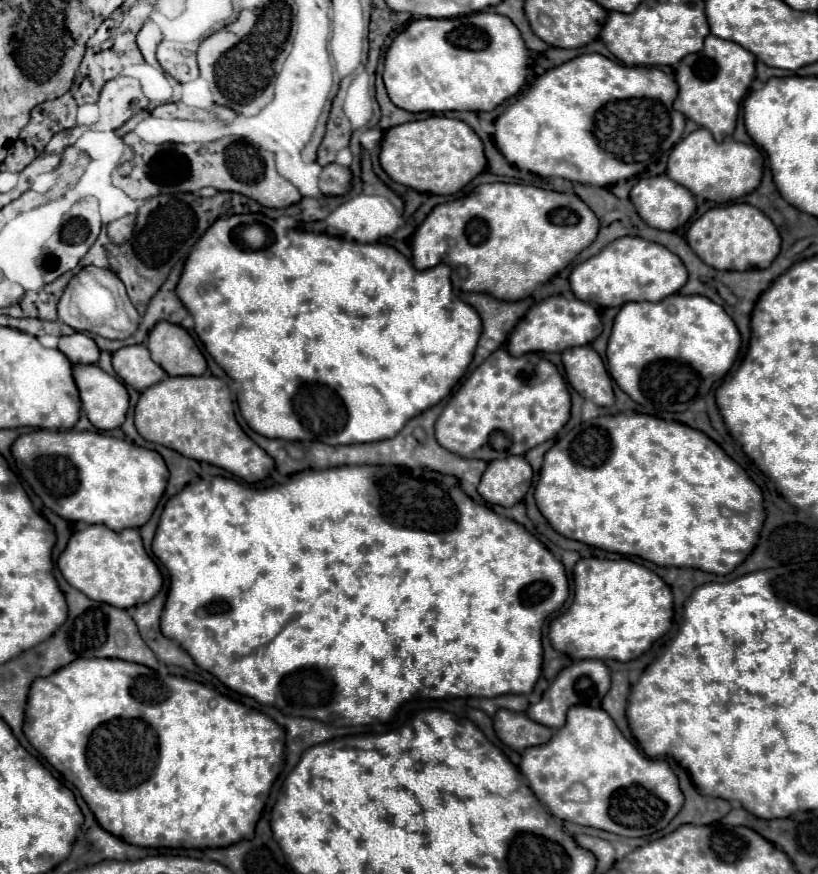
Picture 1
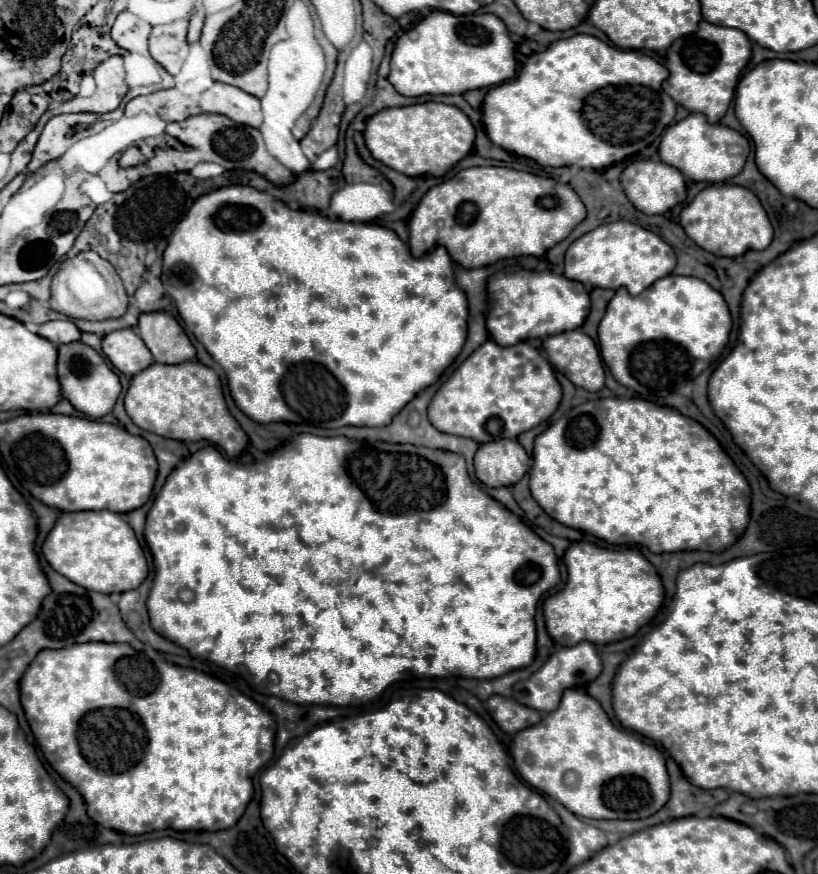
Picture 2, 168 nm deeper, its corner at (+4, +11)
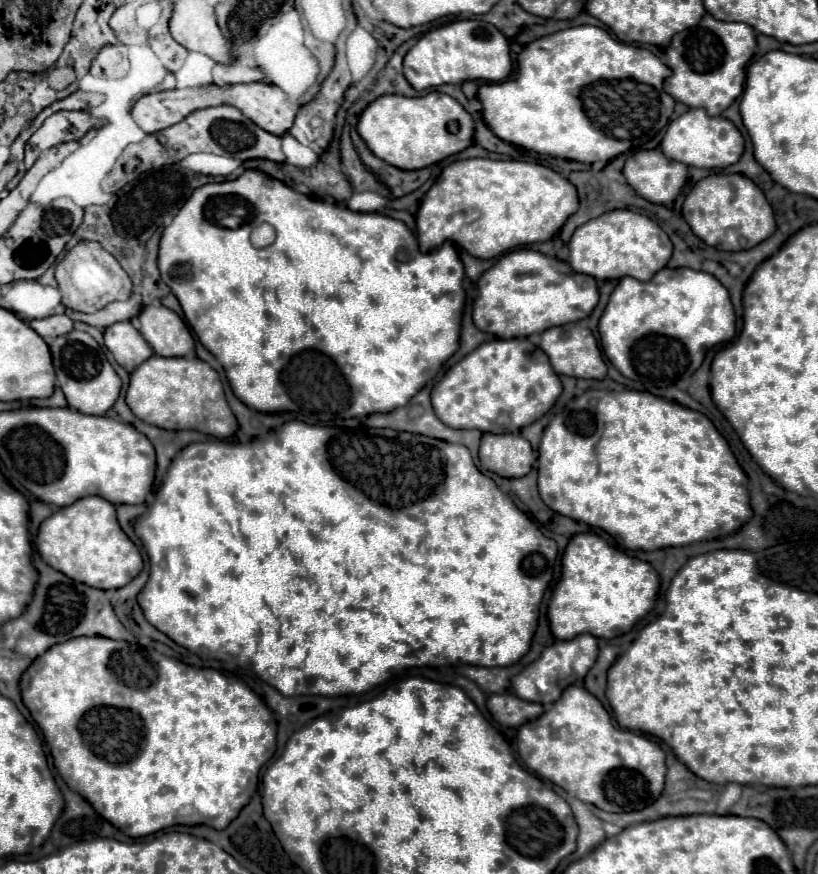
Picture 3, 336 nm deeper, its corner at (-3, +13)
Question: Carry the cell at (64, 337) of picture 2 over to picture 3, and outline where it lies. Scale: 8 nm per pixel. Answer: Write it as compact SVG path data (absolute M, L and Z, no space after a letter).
M48 316L42 320L32 320L30 326L42 336L42 338L56 338L56 336L64 336L68 332L74 330L74 322L68 316Z

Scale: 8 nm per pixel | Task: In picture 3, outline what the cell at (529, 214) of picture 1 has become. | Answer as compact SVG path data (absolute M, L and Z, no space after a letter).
M486 158L458 160L442 170L440 178L434 182L434 186L428 190L420 204L420 210L416 214L418 244L420 252L430 252L444 240L452 240L468 254L488 260L518 246L550 240L576 210L578 210L576 188L558 172L546 166L518 160L486 160Z

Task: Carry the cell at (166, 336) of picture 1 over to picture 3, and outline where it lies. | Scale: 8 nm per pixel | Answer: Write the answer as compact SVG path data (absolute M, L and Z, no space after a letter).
M146 306L138 316L138 330L158 356L194 354L194 338L184 320L166 306Z

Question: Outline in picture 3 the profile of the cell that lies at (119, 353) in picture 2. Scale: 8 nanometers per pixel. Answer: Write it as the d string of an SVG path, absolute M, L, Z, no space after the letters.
M116 322L104 330L104 346L112 352L114 360L128 372L136 370L154 352L132 322Z

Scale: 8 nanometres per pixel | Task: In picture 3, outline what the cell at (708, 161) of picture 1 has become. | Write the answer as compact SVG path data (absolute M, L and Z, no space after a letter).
M694 108L668 124L668 130L664 134L660 148L662 148L664 156L668 156L670 160L676 160L676 162L682 162L682 164L688 164L694 168L724 170L742 158L744 136L730 120L726 120L722 116L712 118L702 108Z

